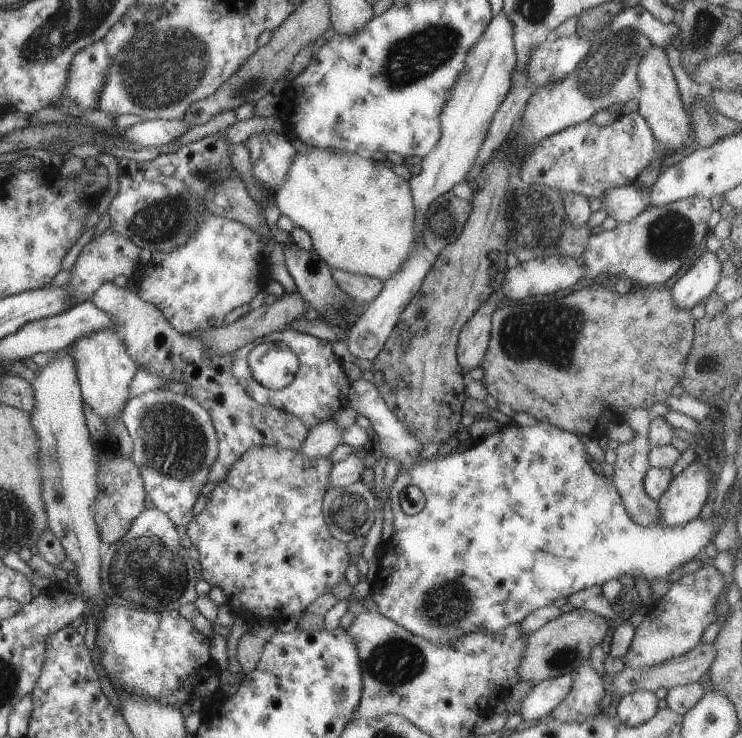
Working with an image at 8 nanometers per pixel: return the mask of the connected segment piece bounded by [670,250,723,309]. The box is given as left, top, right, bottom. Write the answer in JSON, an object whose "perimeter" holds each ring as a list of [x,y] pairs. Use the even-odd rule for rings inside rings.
{"perimeter":[[[708,250],[701,253],[670,288],[674,303],[682,309],[691,309],[699,302],[703,303],[723,276],[721,268],[715,253]]]}

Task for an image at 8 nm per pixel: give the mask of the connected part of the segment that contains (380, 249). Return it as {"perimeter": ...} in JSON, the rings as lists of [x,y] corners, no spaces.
{"perimeter":[[[317,147],[297,151],[284,183],[273,194],[273,202],[280,214],[285,214],[293,224],[307,232],[312,250],[330,269],[365,275],[383,282],[402,267],[416,245],[414,208],[408,181],[393,173],[389,164],[364,159],[353,153],[331,154]]]}

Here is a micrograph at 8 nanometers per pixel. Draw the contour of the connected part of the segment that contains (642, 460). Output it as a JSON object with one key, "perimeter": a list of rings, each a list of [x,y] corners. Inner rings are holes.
{"perimeter":[[[633,408],[633,410],[627,410],[623,413],[622,421],[625,421],[634,433],[631,440],[619,443],[614,451],[616,457],[612,464],[613,473],[611,475],[613,484],[625,507],[626,514],[631,517],[634,523],[642,527],[655,525],[659,518],[657,502],[647,496],[642,483],[645,471],[648,467],[647,455],[651,447],[648,441],[650,417],[650,412],[642,408]]]}

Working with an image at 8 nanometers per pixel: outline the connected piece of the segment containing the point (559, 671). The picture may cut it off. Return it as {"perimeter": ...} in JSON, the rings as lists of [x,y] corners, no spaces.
{"perimeter":[[[568,608],[559,616],[548,620],[527,637],[523,656],[516,673],[520,680],[537,684],[542,680],[573,672],[578,666],[589,663],[591,648],[600,644],[607,634],[607,620],[601,615],[581,609]]]}

